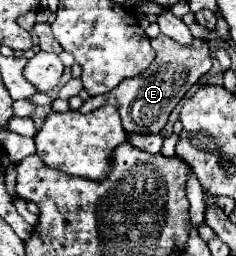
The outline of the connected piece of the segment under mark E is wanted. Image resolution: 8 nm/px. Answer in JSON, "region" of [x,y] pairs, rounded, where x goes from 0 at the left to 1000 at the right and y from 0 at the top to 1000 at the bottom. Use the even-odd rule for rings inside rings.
{"region":[[[669,137],[661,152],[644,152],[644,191],[661,207],[661,230],[610,285],[508,316],[508,332],[466,363],[381,379],[373,395],[347,402],[331,434],[381,441],[390,426],[458,402],[500,426],[534,520],[678,520],[746,402],[864,285],[890,277],[907,223],[898,223],[890,168],[864,152],[814,152],[805,176],[763,176],[754,160],[703,137]]]}

